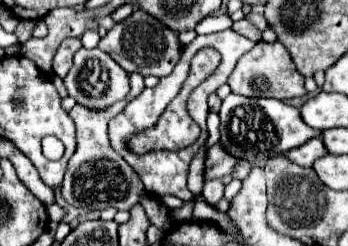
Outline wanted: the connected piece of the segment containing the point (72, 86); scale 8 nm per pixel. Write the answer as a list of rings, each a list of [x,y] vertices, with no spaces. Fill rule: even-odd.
[[[80,48],[76,54],[74,54],[74,66],[72,70],[68,72],[68,76],[64,78],[64,84],[66,84],[66,90],[68,90],[68,96],[72,96],[76,100],[76,104],[88,108],[88,110],[104,110],[108,106],[112,106],[114,102],[118,100],[124,100],[128,96],[128,90],[130,90],[130,82],[128,82],[128,72],[118,66],[108,54],[104,54],[102,50],[94,48],[94,50],[86,50],[86,48]],[[88,58],[96,58],[102,62],[104,68],[108,68],[110,72],[110,80],[108,80],[108,88],[104,92],[102,98],[90,98],[86,96],[80,88],[78,88],[78,68],[82,68],[86,64]]]

